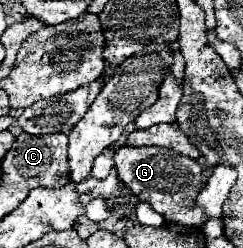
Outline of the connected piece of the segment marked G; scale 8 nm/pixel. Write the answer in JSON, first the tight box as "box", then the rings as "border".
{"box":[114,146,208,226],"border":[[[122,146],[114,152],[114,164],[118,168],[120,180],[140,198],[140,202],[148,202],[166,220],[178,222],[184,226],[206,224],[208,216],[204,208],[196,204],[196,194],[202,192],[202,186],[206,186],[204,166],[200,162],[186,158],[170,148]]]}

